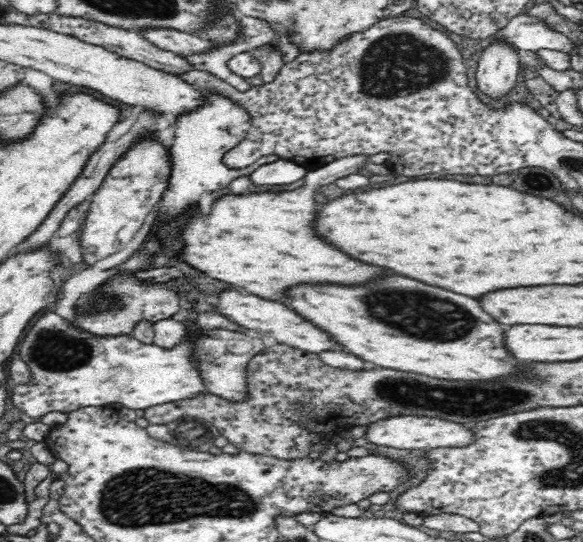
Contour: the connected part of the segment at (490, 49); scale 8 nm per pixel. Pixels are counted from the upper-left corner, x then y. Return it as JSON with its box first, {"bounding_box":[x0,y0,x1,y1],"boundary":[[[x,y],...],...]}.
{"bounding_box":[476,43,518,99],"boundary":[[[491,43],[477,55],[476,87],[489,99],[502,99],[517,85],[518,53],[506,43]]]}

